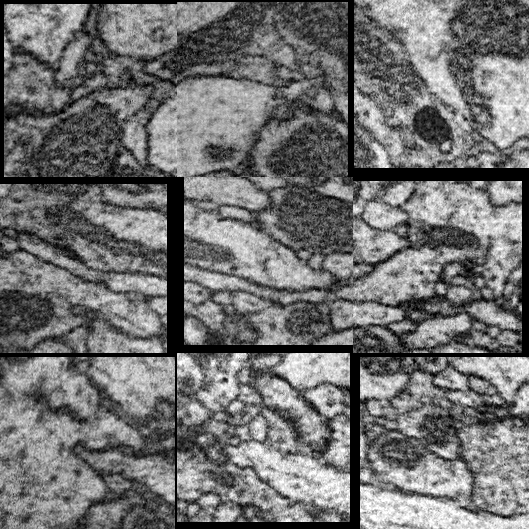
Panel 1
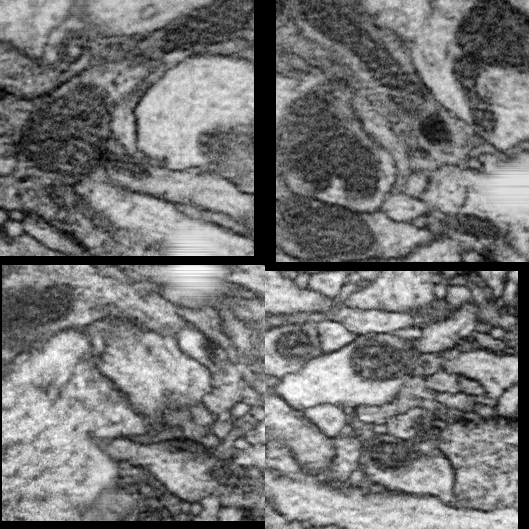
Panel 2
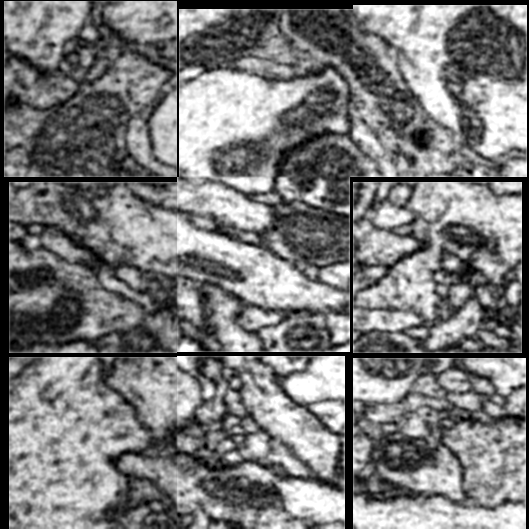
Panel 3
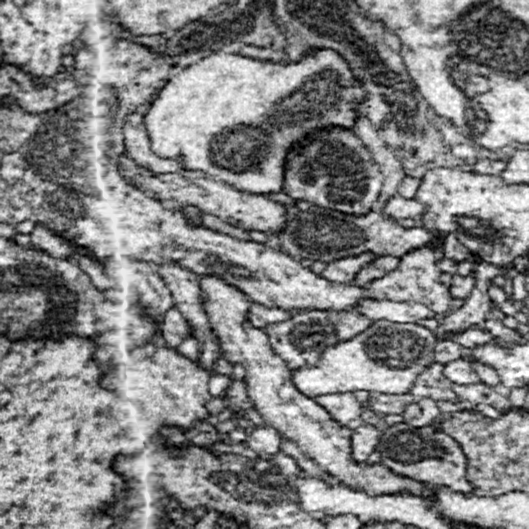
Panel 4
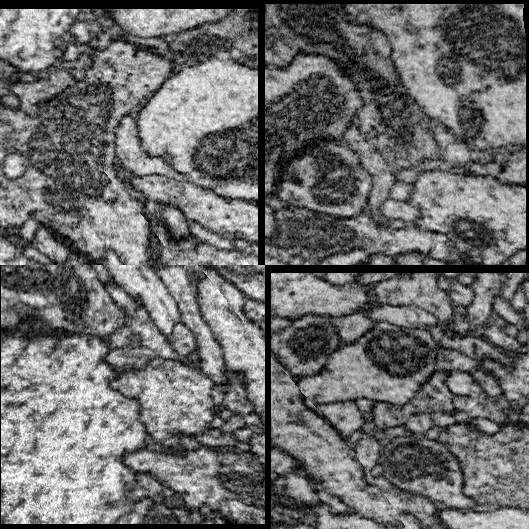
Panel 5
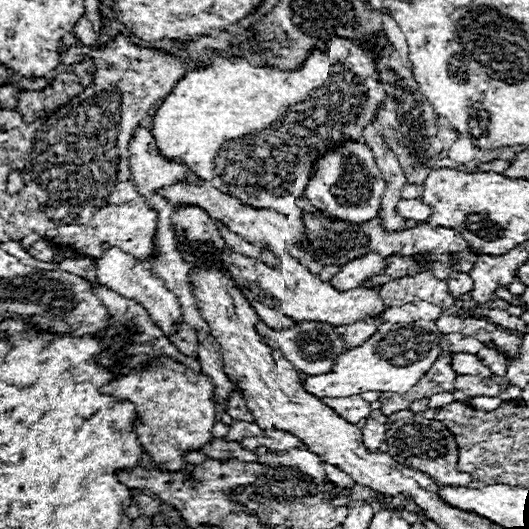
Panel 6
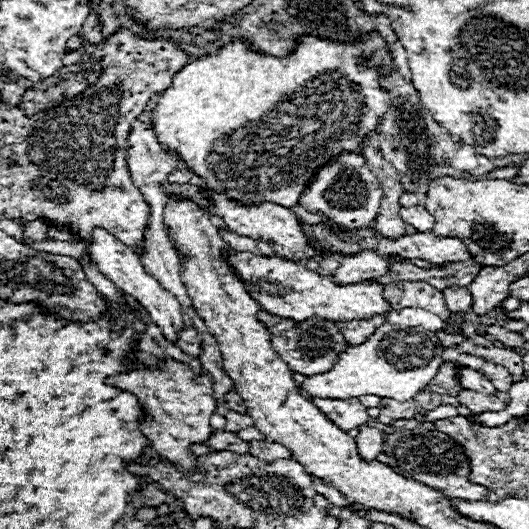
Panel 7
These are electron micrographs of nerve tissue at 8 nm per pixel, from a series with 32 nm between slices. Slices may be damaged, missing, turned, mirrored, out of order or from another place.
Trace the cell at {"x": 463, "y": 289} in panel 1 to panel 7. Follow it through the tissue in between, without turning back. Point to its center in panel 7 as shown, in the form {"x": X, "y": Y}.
{"x": 457, "y": 299}

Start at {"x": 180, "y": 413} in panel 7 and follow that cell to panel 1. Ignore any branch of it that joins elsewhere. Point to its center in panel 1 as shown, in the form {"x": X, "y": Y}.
{"x": 136, "y": 370}

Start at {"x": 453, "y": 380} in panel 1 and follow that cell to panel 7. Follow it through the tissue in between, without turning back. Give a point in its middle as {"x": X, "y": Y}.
{"x": 472, "y": 380}

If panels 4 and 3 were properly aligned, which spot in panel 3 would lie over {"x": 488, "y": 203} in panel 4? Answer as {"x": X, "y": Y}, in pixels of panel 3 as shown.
{"x": 481, "y": 212}

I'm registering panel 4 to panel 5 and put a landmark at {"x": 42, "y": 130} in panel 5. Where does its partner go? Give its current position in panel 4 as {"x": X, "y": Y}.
{"x": 41, "y": 130}

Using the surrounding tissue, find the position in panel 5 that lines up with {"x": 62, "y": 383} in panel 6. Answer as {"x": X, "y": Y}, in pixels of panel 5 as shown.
{"x": 77, "y": 377}

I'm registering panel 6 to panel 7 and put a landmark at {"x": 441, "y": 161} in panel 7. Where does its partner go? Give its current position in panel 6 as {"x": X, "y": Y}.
{"x": 439, "y": 154}

